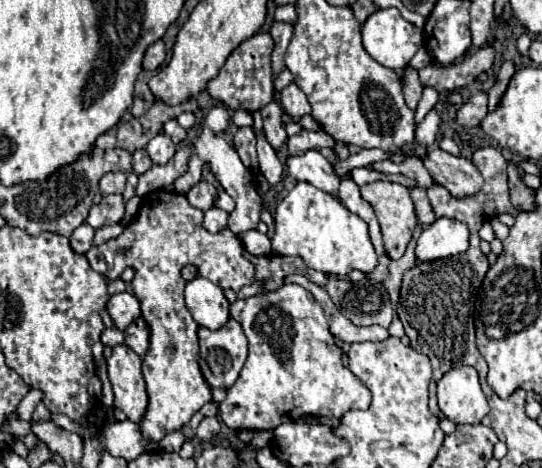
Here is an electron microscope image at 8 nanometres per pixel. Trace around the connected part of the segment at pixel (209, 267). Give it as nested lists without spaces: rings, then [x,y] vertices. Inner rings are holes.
[[[156,191],[152,195],[146,195],[140,203],[138,215],[136,219],[124,227],[124,233],[118,239],[112,239],[108,243],[102,243],[100,247],[92,247],[86,257],[90,261],[90,267],[94,271],[98,271],[100,275],[104,275],[106,279],[118,279],[118,275],[126,269],[126,267],[134,267],[136,275],[134,275],[134,295],[140,301],[142,307],[142,317],[148,321],[150,325],[150,349],[144,357],[142,363],[142,375],[146,379],[146,391],[148,391],[148,409],[140,421],[140,433],[150,439],[150,441],[160,441],[166,433],[170,431],[178,431],[182,425],[186,425],[190,421],[190,417],[200,411],[202,405],[206,405],[208,401],[212,401],[212,391],[210,385],[204,381],[200,367],[198,367],[198,325],[194,323],[192,315],[186,311],[184,305],[184,285],[186,281],[182,279],[180,271],[184,265],[192,263],[198,267],[202,277],[208,277],[212,283],[222,285],[222,289],[232,289],[232,291],[240,291],[244,285],[252,285],[254,279],[254,267],[252,263],[242,255],[244,247],[242,241],[230,231],[224,229],[216,235],[208,233],[202,227],[202,211],[190,207],[190,203],[186,201],[184,195],[178,193],[170,193],[170,191]],[[122,247],[130,247],[128,253],[122,253]]]

